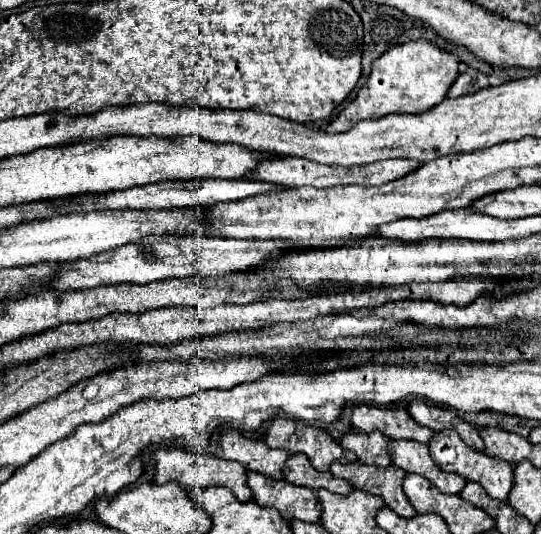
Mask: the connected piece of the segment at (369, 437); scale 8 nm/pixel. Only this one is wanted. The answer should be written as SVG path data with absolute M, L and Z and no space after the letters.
M347 431L339 443L343 449L349 449L357 455L359 463L363 465L379 465L387 467L391 465L391 459L387 455L387 437L383 433L373 431L373 433L363 433L363 431Z

